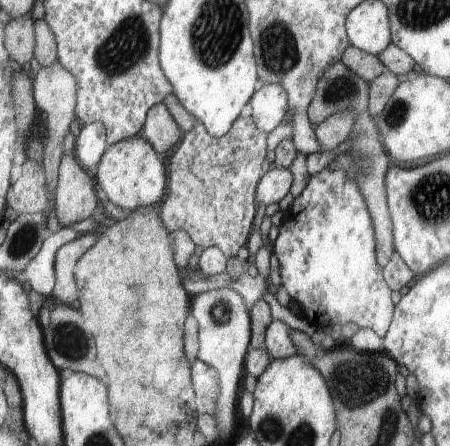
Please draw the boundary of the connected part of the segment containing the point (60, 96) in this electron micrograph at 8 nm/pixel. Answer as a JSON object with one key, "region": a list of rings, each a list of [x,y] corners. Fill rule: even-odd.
{"region":[[[58,60],[52,62],[48,67],[41,67],[34,79],[31,80],[31,85],[36,109],[40,113],[46,113],[47,137],[46,143],[44,143],[45,154],[41,159],[41,164],[47,181],[50,204],[50,193],[52,193],[57,184],[57,169],[62,155],[62,140],[68,133],[70,123],[76,121],[74,108],[77,85],[74,76],[65,67],[62,67]]]}

